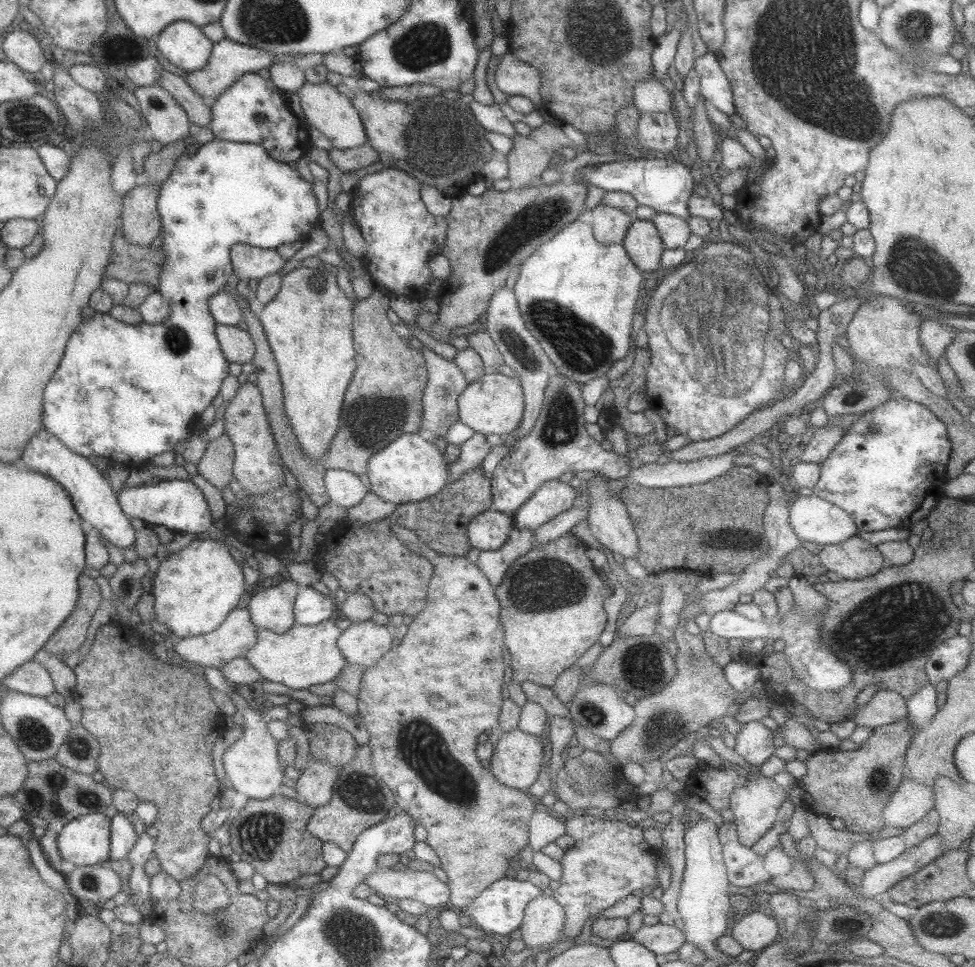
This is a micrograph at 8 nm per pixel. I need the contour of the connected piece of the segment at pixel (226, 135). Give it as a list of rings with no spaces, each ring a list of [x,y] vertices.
[[[257,73],[244,74],[211,103],[209,128],[219,140],[260,144],[274,160],[284,163],[297,161],[312,145],[307,125],[291,110],[285,94],[270,79]]]

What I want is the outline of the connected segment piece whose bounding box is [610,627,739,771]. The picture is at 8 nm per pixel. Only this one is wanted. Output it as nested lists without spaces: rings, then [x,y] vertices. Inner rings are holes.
[[[679,627],[674,639],[678,646],[674,657],[678,668],[676,677],[661,692],[638,700],[634,706],[634,722],[611,740],[610,752],[616,758],[615,766],[618,771],[627,762],[642,765],[644,760],[659,759],[687,735],[700,735],[706,731],[710,722],[717,724],[722,716],[734,717],[738,714],[738,693],[726,681],[724,669],[716,664],[714,657],[706,650],[702,636],[689,634],[685,627]]]

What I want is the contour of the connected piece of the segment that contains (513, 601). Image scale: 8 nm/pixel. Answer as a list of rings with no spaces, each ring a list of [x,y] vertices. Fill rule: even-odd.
[[[572,531],[547,544],[533,546],[508,568],[500,586],[495,588],[495,596],[500,602],[501,624],[506,628],[505,646],[511,654],[513,680],[517,684],[531,681],[552,689],[558,676],[574,666],[601,639],[608,621],[604,601],[614,594],[614,588],[610,582],[600,580],[592,560],[586,555],[588,550]]]

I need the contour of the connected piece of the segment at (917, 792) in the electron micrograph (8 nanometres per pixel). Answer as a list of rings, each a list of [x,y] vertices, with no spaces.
[[[906,774],[902,784],[894,791],[892,798],[884,807],[883,818],[886,826],[905,830],[934,808],[933,788],[912,780],[912,776]]]

